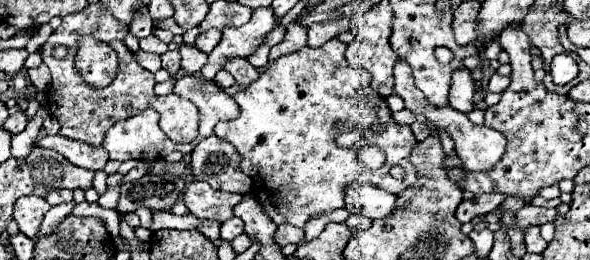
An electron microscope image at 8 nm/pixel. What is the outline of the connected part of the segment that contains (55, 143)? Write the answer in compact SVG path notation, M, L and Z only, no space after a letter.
M60 134L56 136L40 136L36 146L40 148L52 148L56 152L60 152L66 160L70 160L72 164L86 168L86 170L102 170L108 162L108 152L102 146L88 146L84 142L78 140L70 140L64 138Z

